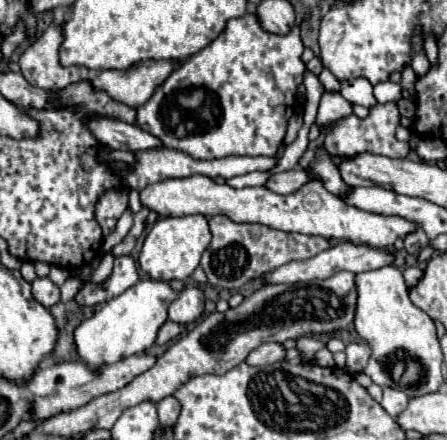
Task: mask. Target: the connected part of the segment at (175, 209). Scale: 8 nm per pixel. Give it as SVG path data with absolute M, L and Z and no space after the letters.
M186 176L186 178L172 178L160 180L156 184L146 186L140 192L140 202L144 208L160 214L160 216L188 216L188 214L204 214L216 216L224 214L234 222L256 222L266 224L276 230L284 232L300 232L300 234L314 234L324 238L336 240L350 240L354 244L368 244L372 248L392 248L396 238L404 238L406 234L416 230L416 224L398 218L398 216L382 216L358 210L350 204L344 204L338 196L332 196L320 180L312 178L290 194L274 194L266 188L232 188L228 184L216 184L208 176Z

